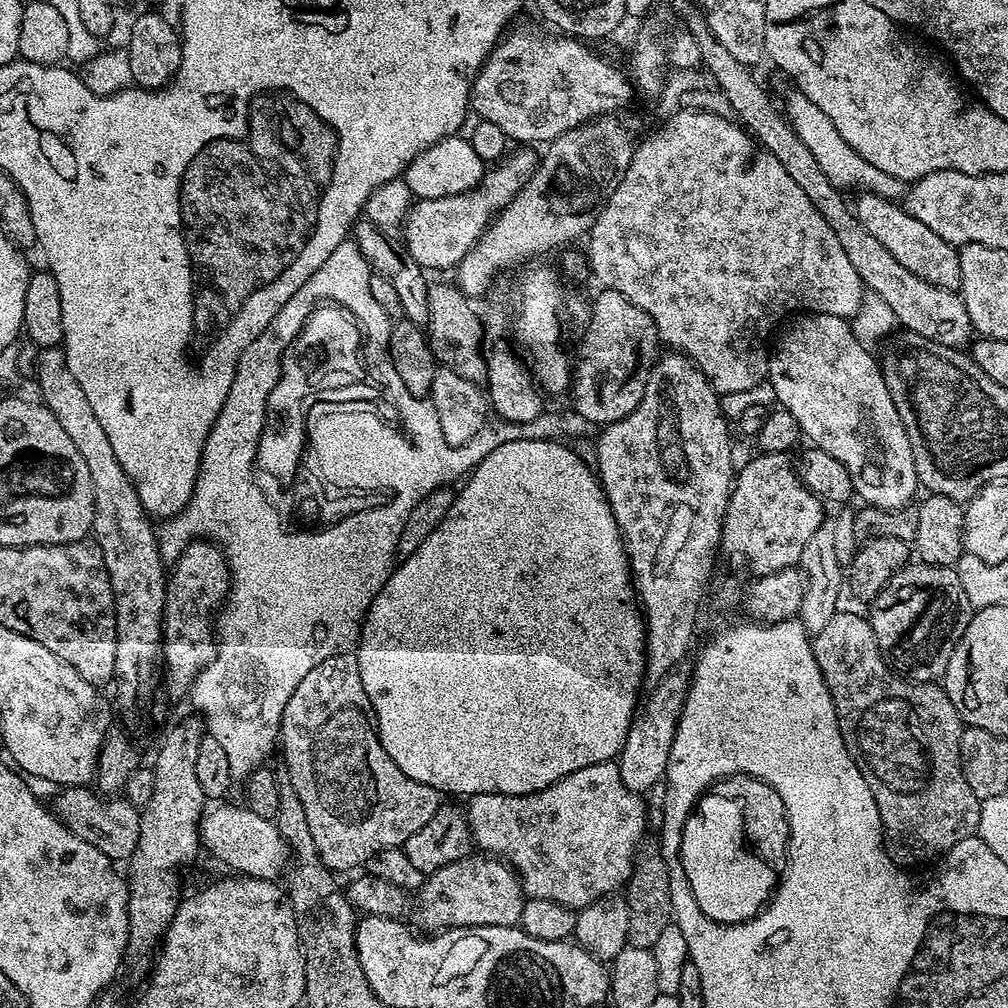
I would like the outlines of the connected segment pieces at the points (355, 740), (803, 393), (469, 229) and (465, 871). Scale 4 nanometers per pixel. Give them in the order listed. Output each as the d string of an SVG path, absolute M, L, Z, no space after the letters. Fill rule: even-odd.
M352 652L334 654L334 658L326 658L326 662L318 662L318 666L314 666L314 670L310 670L310 674L306 674L306 678L302 678L302 682L298 682L298 690L294 690L294 694L290 694L290 702L286 702L286 710L282 714L278 744L281 749L284 747L284 764L288 767L286 779L294 786L299 800L302 801L302 810L306 810L306 822L310 826L310 834L314 837L316 853L320 855L324 865L332 869L333 873L341 874L340 872L348 872L351 868L358 867L359 864L360 867L367 865L369 858L382 850L403 848L406 838L410 838L410 834L416 833L417 830L422 830L422 826L426 826L426 822L430 822L430 818L434 818L434 814L441 806L441 793L437 792L435 788L414 782L414 778L402 774L402 770L398 770L398 766L394 766L390 754L386 754L380 741L380 735L376 732L376 718L372 714L370 698L366 698L366 686L362 686L358 658Z
M814 312L797 315L788 323L779 329L780 337L779 332L775 337L776 348L774 340L774 347L768 358L766 380L769 385L772 383L772 392L777 400L775 403L794 414L801 433L807 439L809 436L814 440L812 442L819 441L816 439L820 436L820 428L876 428L873 432L860 432L857 436L846 437L840 444L838 457L849 471L855 495L861 496L865 505L884 508L887 512L909 507L913 503L912 495L918 492L912 437L901 427L902 421L896 409L896 400L890 398L890 390L886 390L884 373L877 357L875 360L868 353L871 351L856 341L852 325L845 317Z
M532 150L516 151L520 152L513 151L495 166L489 167L471 192L433 200L417 199L413 203L408 219L404 221L402 243L423 269L437 268L444 272L447 268L452 270L460 265L462 258L466 258L466 254L470 254L470 250L480 241L480 235L488 225L495 221L503 208L510 206L522 186L526 186L528 179L536 173L538 156Z
M469 854L442 870L431 873L418 890L427 898L432 892L440 896L440 930L482 926L515 928L520 923L526 899L520 877L503 860L487 854Z

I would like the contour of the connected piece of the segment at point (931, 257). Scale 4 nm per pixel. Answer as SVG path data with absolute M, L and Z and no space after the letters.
M861 191L857 196L856 204L854 200L854 211L858 222L862 222L865 232L878 238L878 242L882 242L886 250L890 250L890 254L899 264L906 266L906 270L934 286L959 289L960 253L957 245L948 244L942 238L938 238L938 234L934 234L930 226L918 222L918 218L910 215L895 199L865 191Z

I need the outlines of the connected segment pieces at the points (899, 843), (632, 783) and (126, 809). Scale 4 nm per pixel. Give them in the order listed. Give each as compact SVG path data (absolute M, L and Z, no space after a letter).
M838 610L830 622L827 623L820 633L814 636L812 640L812 653L818 662L818 670L824 676L824 681L828 687L830 698L834 702L834 710L838 718L838 726L842 730L842 738L846 742L846 750L852 755L852 761L858 766L862 778L866 778L866 786L870 786L870 794L874 794L874 802L878 802L878 814L882 818L884 827L884 851L888 857L898 866L909 866L908 864L924 864L927 860L943 857L944 853L949 852L958 842L966 838L977 835L976 827L980 817L980 806L982 801L970 790L966 783L966 774L962 770L962 734L966 727L961 720L958 710L954 710L954 702L944 693L943 687L939 683L929 682L926 684L917 684L914 680L909 680L903 676L897 676L888 663L885 662L884 656L880 652L878 642L874 638L871 619L859 616L856 612L844 612Z
M677 666L651 687L652 694L643 701L638 715L632 721L632 729L626 734L626 742L618 757L622 782L630 790L648 794L652 787L664 779L664 771L670 762L670 746L674 746L674 734L686 706L690 672L687 667Z
M68 786L61 792L64 793L57 798L54 812L71 832L90 842L94 850L102 850L102 854L114 862L124 862L131 857L138 842L141 809L123 798L105 798L88 786Z

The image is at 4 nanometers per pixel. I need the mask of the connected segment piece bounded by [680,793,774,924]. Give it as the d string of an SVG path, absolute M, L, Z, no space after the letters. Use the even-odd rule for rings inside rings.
M709 793L704 795L706 802L698 802L697 808L702 811L703 816L706 816L706 820L690 820L688 818L684 823L683 834L680 837L680 860L683 862L683 870L686 872L687 884L691 887L699 909L707 917L714 918L715 921L723 924L742 924L755 917L771 899L774 889L770 887L770 874L768 874L768 870L764 870L762 864L758 864L746 852L736 856L736 862L730 862L726 856L720 854L720 848L718 848L718 854L714 854L716 850L706 848L710 838L714 838L716 844L718 842L722 844L724 838L734 838L738 844L740 830L738 830L738 826L734 826L734 830L732 830L734 834L730 834L730 836L726 832L710 836L708 828L712 824L708 824L708 822L714 822L712 818L718 816L720 812L722 812L720 818L726 818L726 812L736 806L724 798L712 798ZM702 828L706 828L706 830L702 830ZM736 868L742 868L742 870L736 870ZM740 874L748 874L748 876L740 876Z

